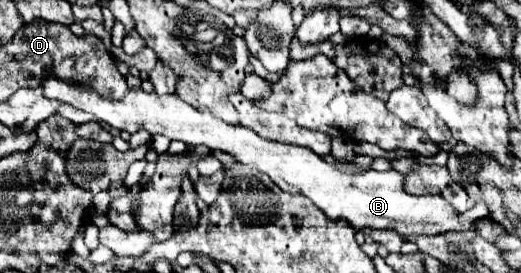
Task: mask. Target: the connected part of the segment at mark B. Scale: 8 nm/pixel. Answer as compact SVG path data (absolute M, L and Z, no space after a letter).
M48 75L42 81L44 97L58 99L68 103L76 109L92 113L96 119L104 121L106 125L118 131L147 131L152 137L166 135L168 139L184 141L186 145L206 145L212 151L224 151L236 157L244 165L254 165L262 173L266 173L282 191L286 193L302 193L306 195L316 207L320 207L330 219L344 219L352 225L358 233L364 229L394 229L402 239L418 237L418 235L438 235L448 231L478 231L482 234L480 220L489 216L489 210L484 202L477 203L472 209L464 213L456 213L452 205L448 205L442 197L428 195L418 197L404 191L404 175L396 169L390 171L368 171L362 175L348 175L340 173L336 167L320 159L314 151L296 145L284 145L270 139L256 135L248 127L228 125L222 119L216 119L212 113L196 111L188 107L188 103L180 101L178 95L154 95L142 89L132 89L122 101L104 99L98 93L84 91L80 87L72 87L54 75Z

